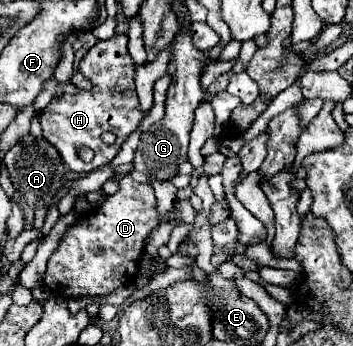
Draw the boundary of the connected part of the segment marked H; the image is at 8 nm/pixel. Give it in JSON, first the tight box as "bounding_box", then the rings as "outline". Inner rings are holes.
{"bounding_box":[41,35,145,173],"outline":[[[113,35],[111,39],[97,41],[81,59],[79,71],[93,83],[91,90],[79,90],[77,93],[63,93],[55,101],[51,101],[41,111],[41,129],[43,137],[61,151],[65,165],[79,173],[91,173],[103,165],[107,165],[121,149],[123,141],[139,127],[145,113],[139,107],[139,99],[135,93],[135,61],[127,51],[127,35]],[[111,131],[117,141],[115,147],[109,147],[101,141],[101,135]],[[81,147],[89,147],[95,157],[91,163],[83,163],[77,155]]]}

